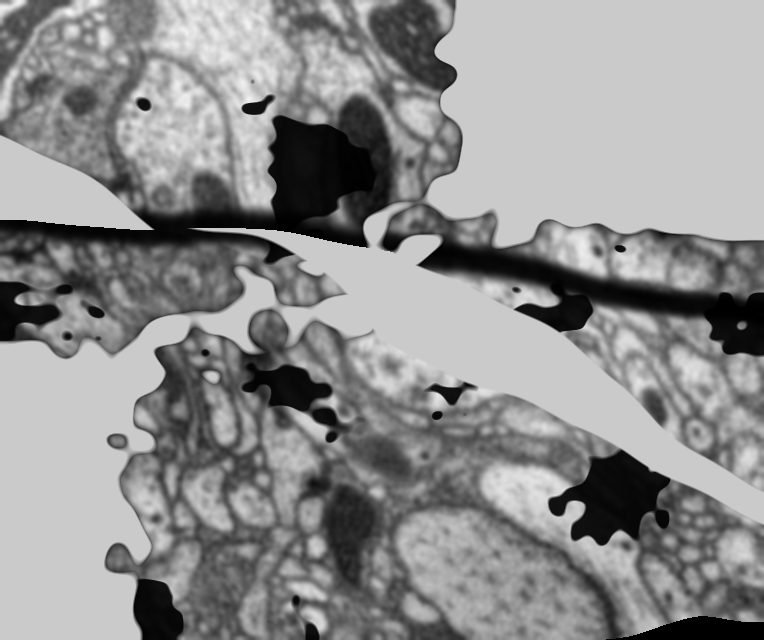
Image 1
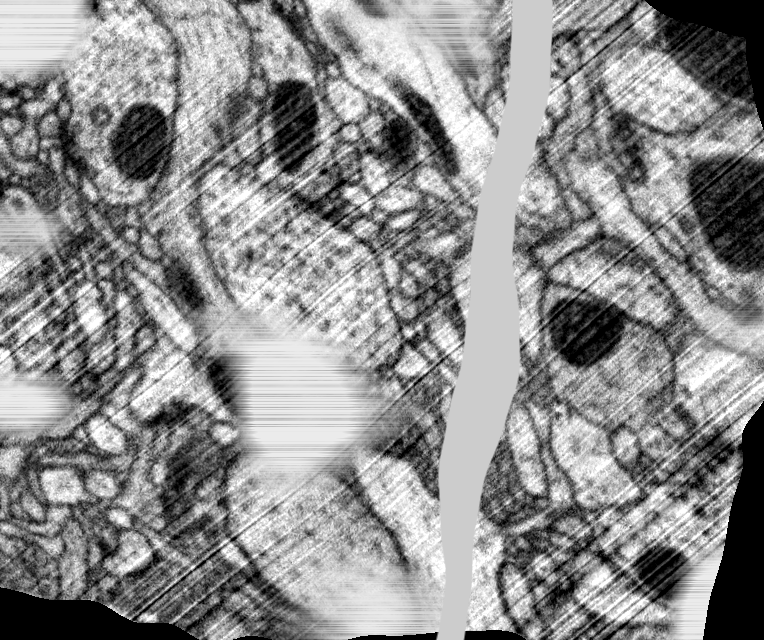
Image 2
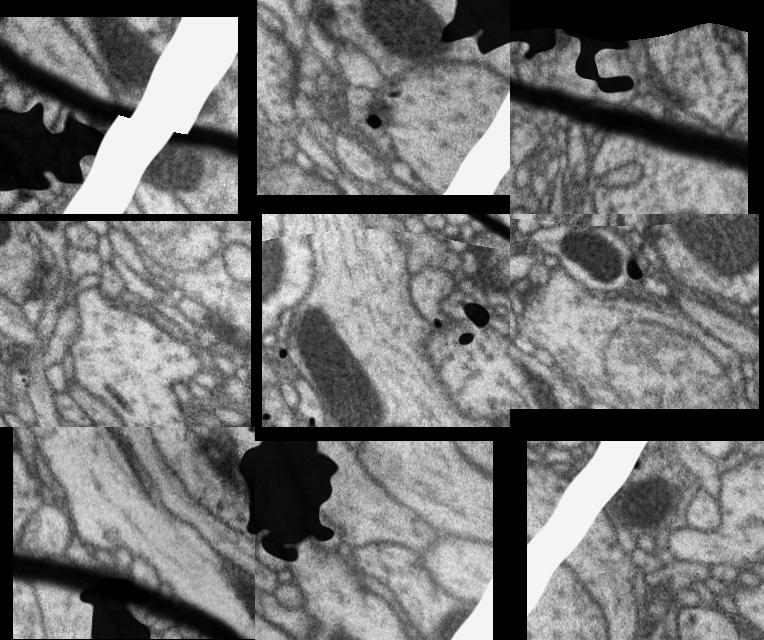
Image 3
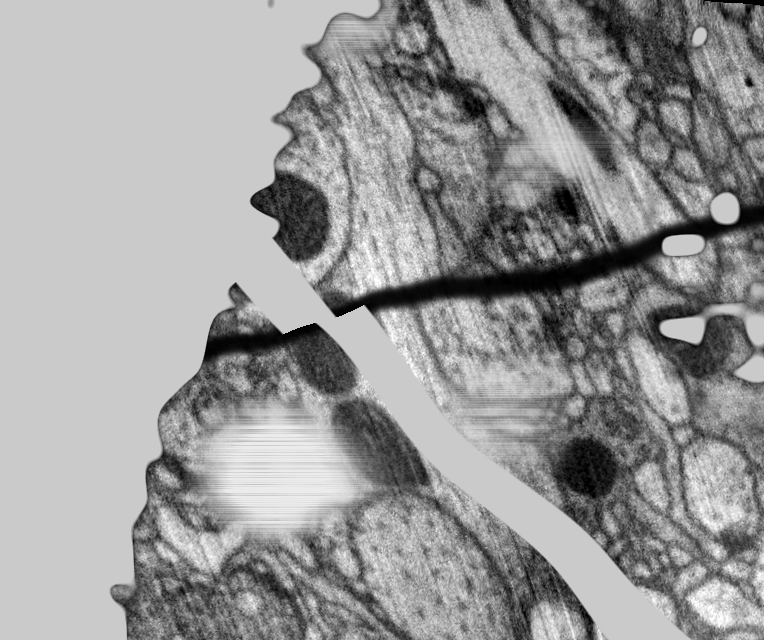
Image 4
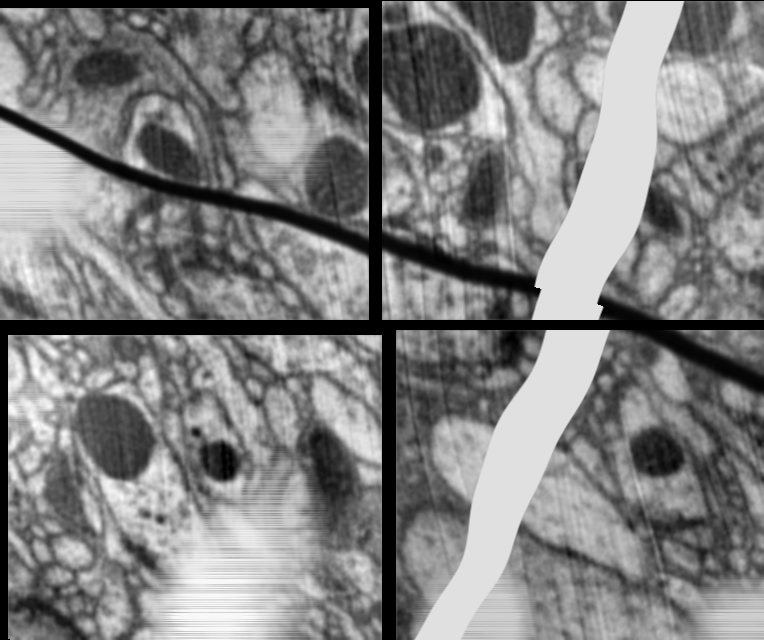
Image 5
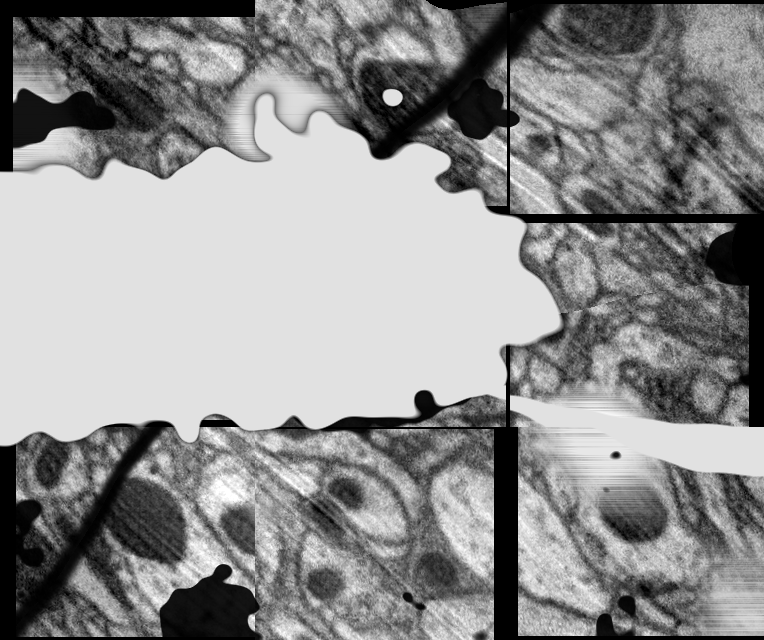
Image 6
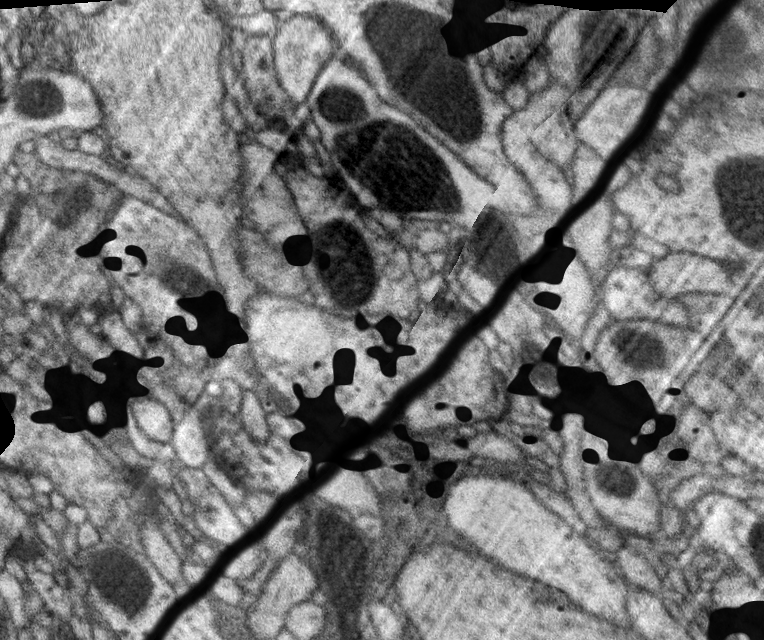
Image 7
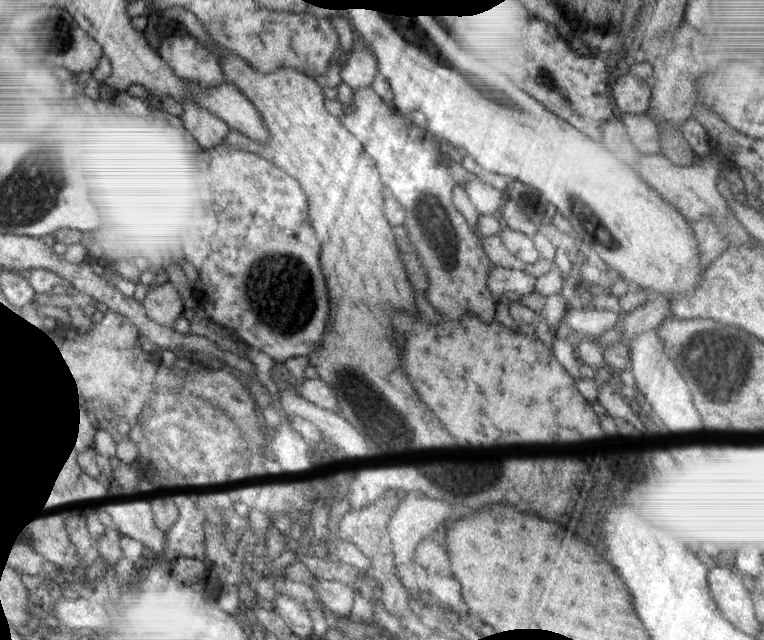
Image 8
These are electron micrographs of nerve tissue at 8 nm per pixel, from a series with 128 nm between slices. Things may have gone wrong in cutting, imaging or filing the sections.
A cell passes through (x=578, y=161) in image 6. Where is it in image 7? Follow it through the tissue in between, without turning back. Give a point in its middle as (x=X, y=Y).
(x=590, y=174)

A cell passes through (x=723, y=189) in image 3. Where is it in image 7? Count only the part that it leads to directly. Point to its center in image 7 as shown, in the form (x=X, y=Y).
(x=159, y=263)

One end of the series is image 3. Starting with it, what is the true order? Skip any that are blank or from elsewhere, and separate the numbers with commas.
3, 4, 8, 2, 1, 7, 5, 6

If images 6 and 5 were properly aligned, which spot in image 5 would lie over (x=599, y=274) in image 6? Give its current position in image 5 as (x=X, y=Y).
(x=668, y=292)

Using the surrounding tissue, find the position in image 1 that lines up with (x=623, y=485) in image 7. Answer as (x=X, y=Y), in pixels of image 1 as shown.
(x=657, y=409)

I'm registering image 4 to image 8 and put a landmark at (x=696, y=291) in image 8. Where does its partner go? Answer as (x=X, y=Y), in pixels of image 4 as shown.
(x=695, y=268)

